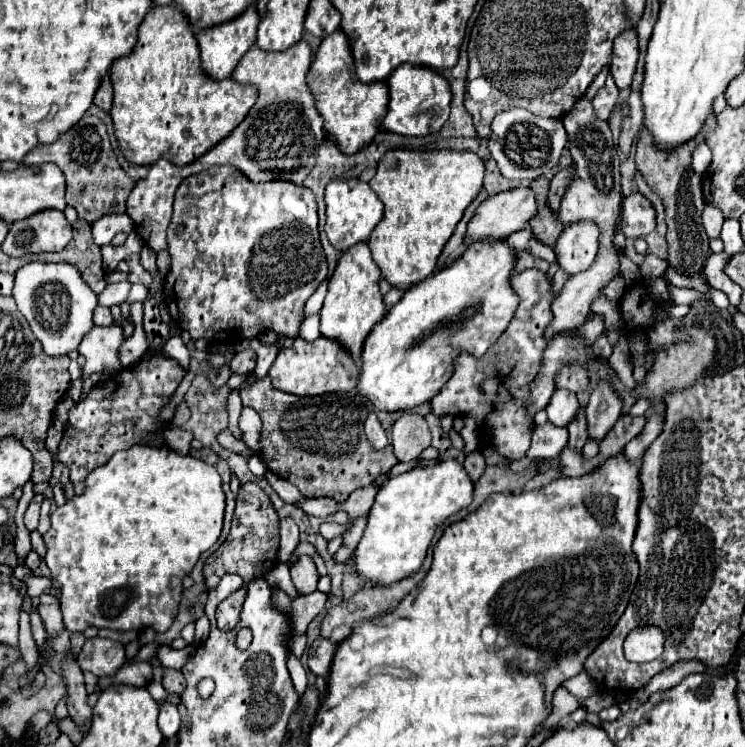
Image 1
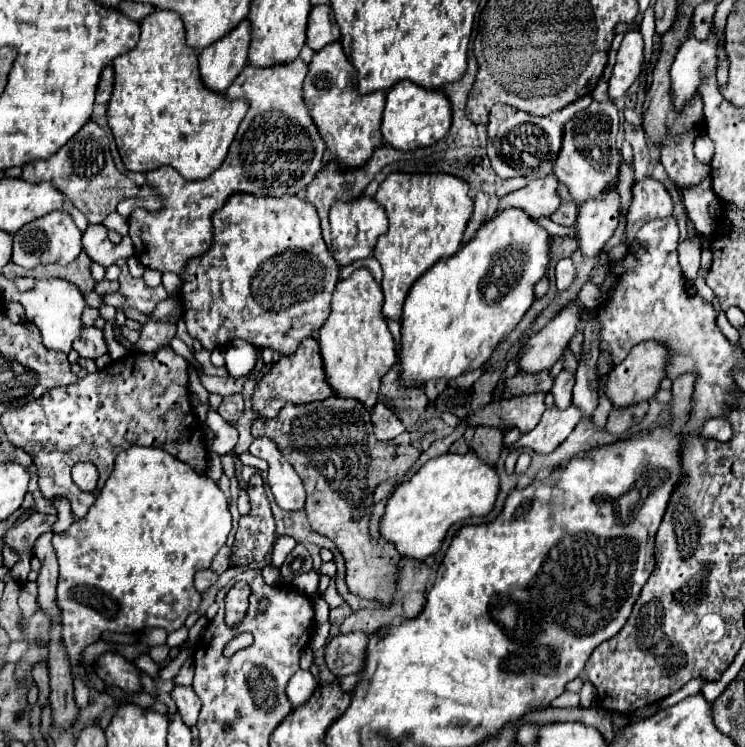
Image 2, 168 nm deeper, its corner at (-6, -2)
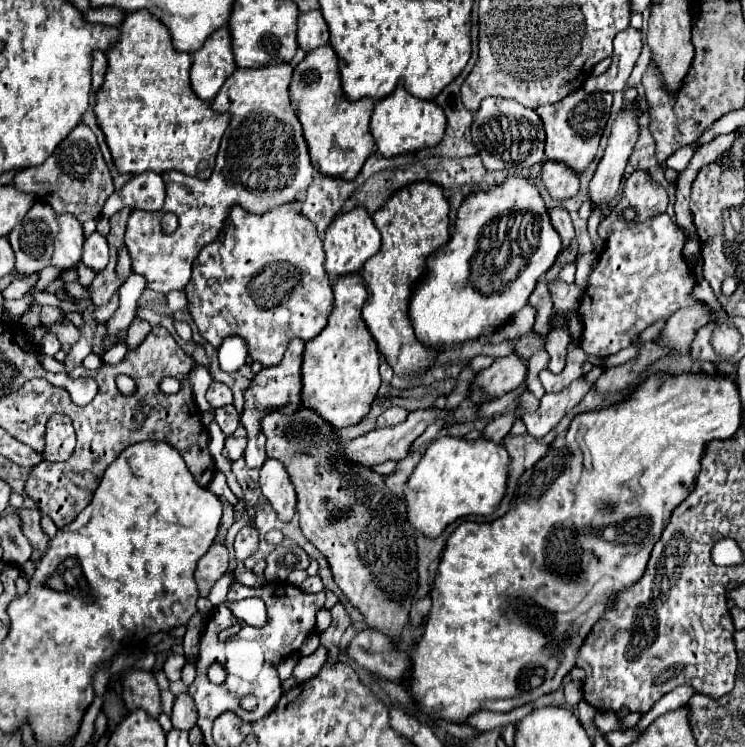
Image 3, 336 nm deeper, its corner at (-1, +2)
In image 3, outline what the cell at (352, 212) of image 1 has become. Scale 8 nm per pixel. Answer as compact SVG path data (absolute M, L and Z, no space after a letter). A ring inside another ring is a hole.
M355 208L347 214L339 214L333 222L331 222L331 228L327 228L327 234L325 234L325 240L323 240L323 246L325 246L325 254L327 254L327 260L325 260L325 272L329 276L345 276L345 274L357 274L363 264L375 256L381 248L381 234L379 230L375 228L371 216L367 214L365 208Z

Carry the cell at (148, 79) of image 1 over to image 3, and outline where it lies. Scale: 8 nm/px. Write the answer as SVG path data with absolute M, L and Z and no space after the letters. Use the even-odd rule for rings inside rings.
M137 10L125 16L119 26L119 38L115 46L107 50L105 82L95 94L95 118L105 134L107 146L113 156L113 164L121 174L143 174L147 170L163 174L169 170L183 172L195 178L209 178L219 142L229 126L229 114L217 114L207 102L195 96L189 84L189 54L179 54L171 46L167 28L155 20L147 10Z

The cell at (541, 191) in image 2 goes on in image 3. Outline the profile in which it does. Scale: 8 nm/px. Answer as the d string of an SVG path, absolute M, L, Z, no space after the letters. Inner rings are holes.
M547 160L543 164L543 172L541 174L543 174L545 190L555 200L567 200L567 198L577 196L579 184L581 184L581 176L579 176L579 172L575 172L567 164L555 162L555 160Z

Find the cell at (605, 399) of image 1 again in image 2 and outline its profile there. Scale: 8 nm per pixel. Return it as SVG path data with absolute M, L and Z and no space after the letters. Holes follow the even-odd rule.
M638 344L636 348L632 348L628 358L622 364L614 366L606 378L604 394L612 402L612 406L628 408L638 402L650 400L656 394L660 380L664 378L664 360L666 358L668 358L668 354L664 352L664 348L660 348L660 344Z

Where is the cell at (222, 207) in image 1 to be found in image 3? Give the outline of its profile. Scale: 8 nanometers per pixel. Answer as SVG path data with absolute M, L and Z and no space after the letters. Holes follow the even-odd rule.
M283 204L263 216L249 214L239 206L231 208L227 224L215 242L205 246L193 264L191 280L185 288L189 298L189 312L201 336L219 348L227 336L241 336L253 360L263 366L275 366L285 354L289 340L301 338L303 342L315 338L327 324L333 310L333 288L323 268L325 252L323 242L305 216L297 214L291 204Z

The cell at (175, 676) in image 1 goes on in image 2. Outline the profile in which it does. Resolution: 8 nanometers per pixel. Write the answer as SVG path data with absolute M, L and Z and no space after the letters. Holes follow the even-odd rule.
M174 686L170 696L176 702L178 712L180 712L182 720L186 722L186 726L194 726L198 712L200 712L200 698L192 690L192 686Z

